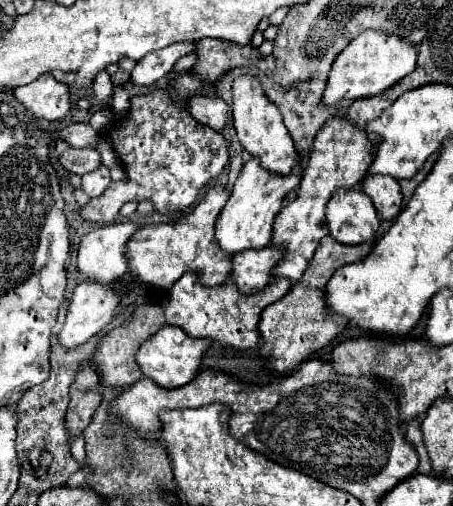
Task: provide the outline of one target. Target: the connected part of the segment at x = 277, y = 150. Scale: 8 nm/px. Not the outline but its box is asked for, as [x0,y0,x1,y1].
[231,73,299,175]

